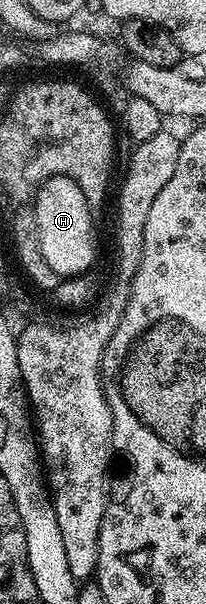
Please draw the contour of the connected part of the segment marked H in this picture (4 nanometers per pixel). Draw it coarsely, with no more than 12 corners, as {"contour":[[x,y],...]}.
{"contour":[[73,179],[34,196],[41,253],[66,279],[96,265],[93,208]]}

